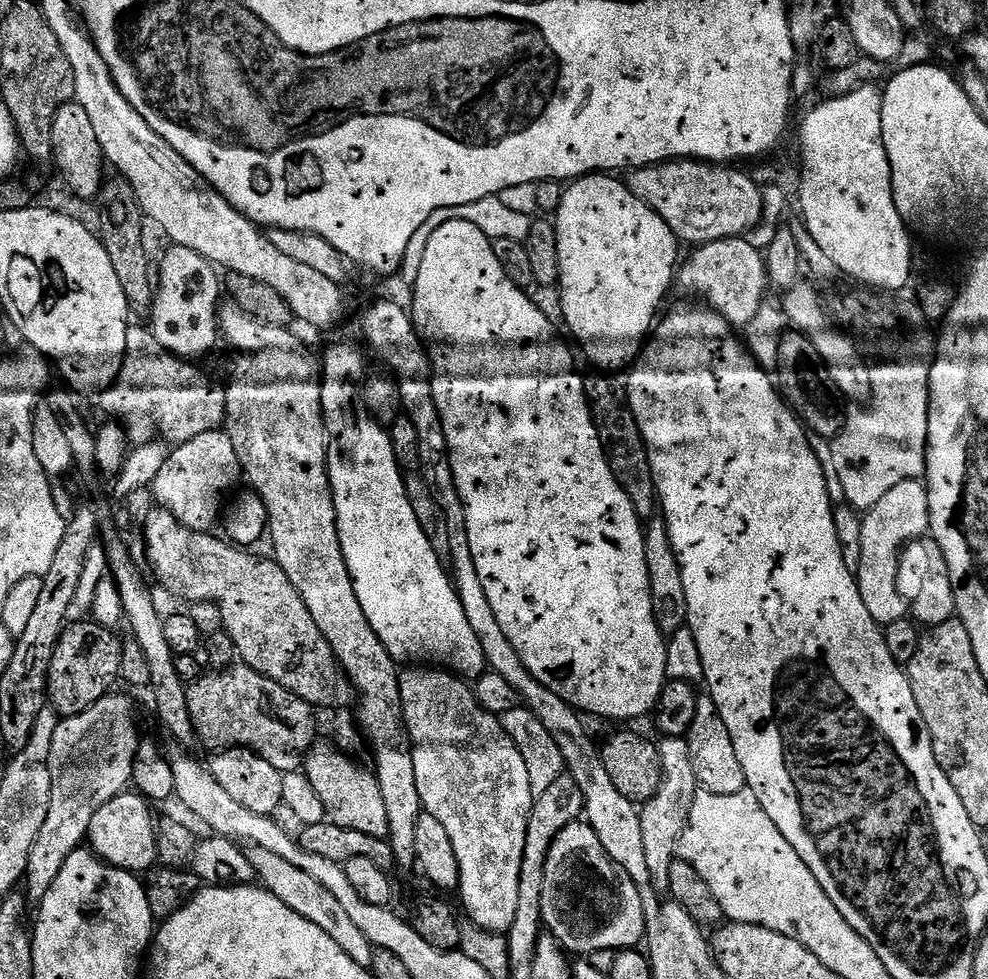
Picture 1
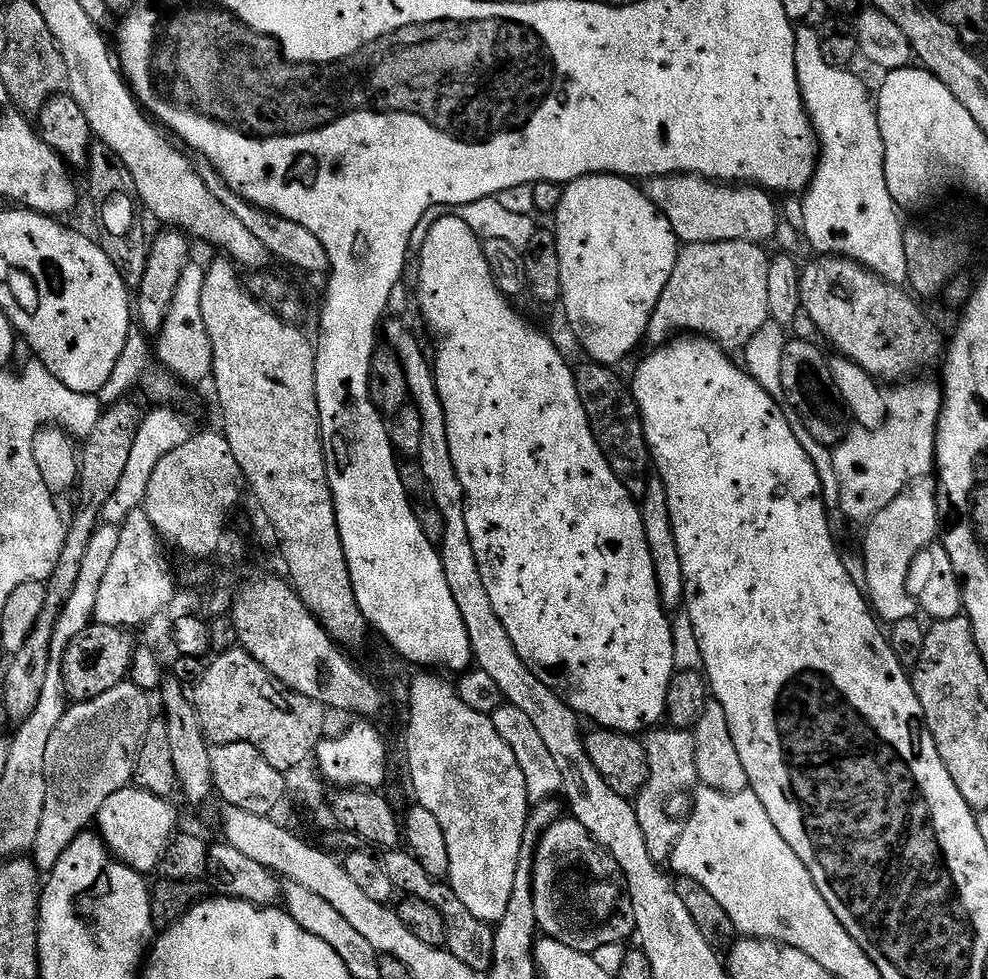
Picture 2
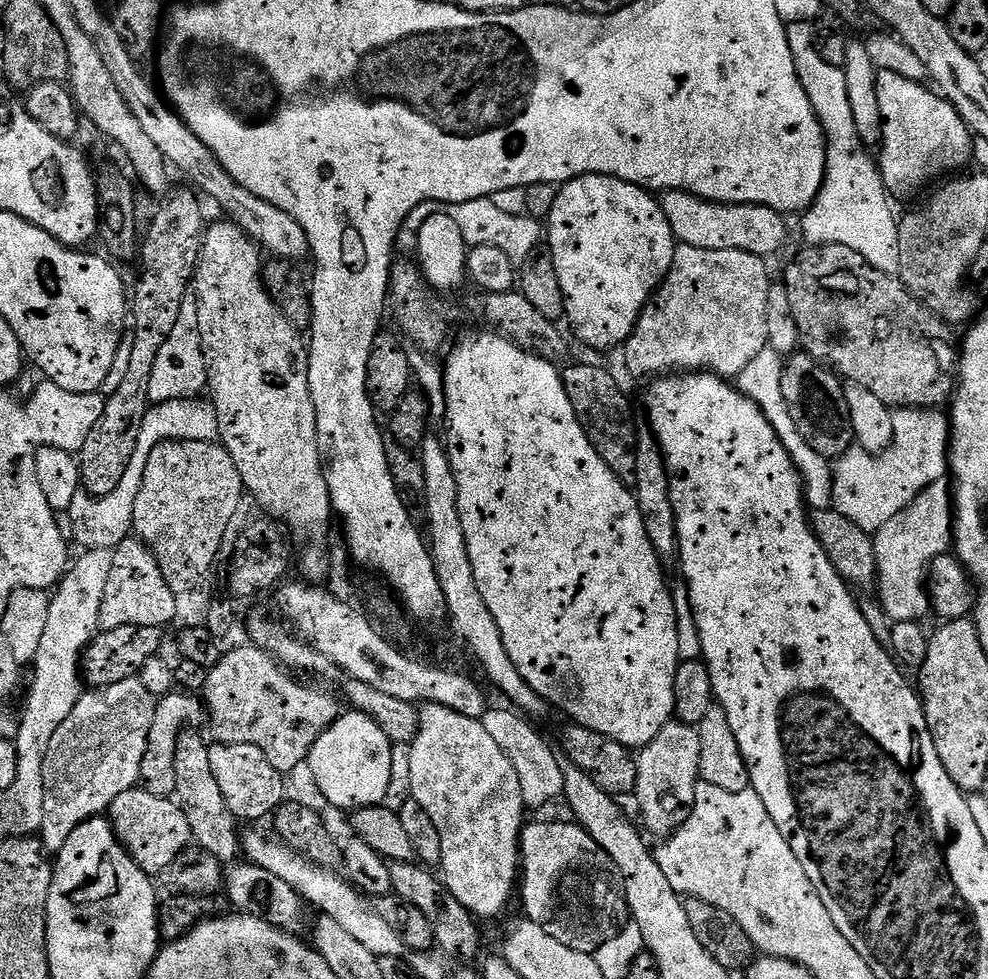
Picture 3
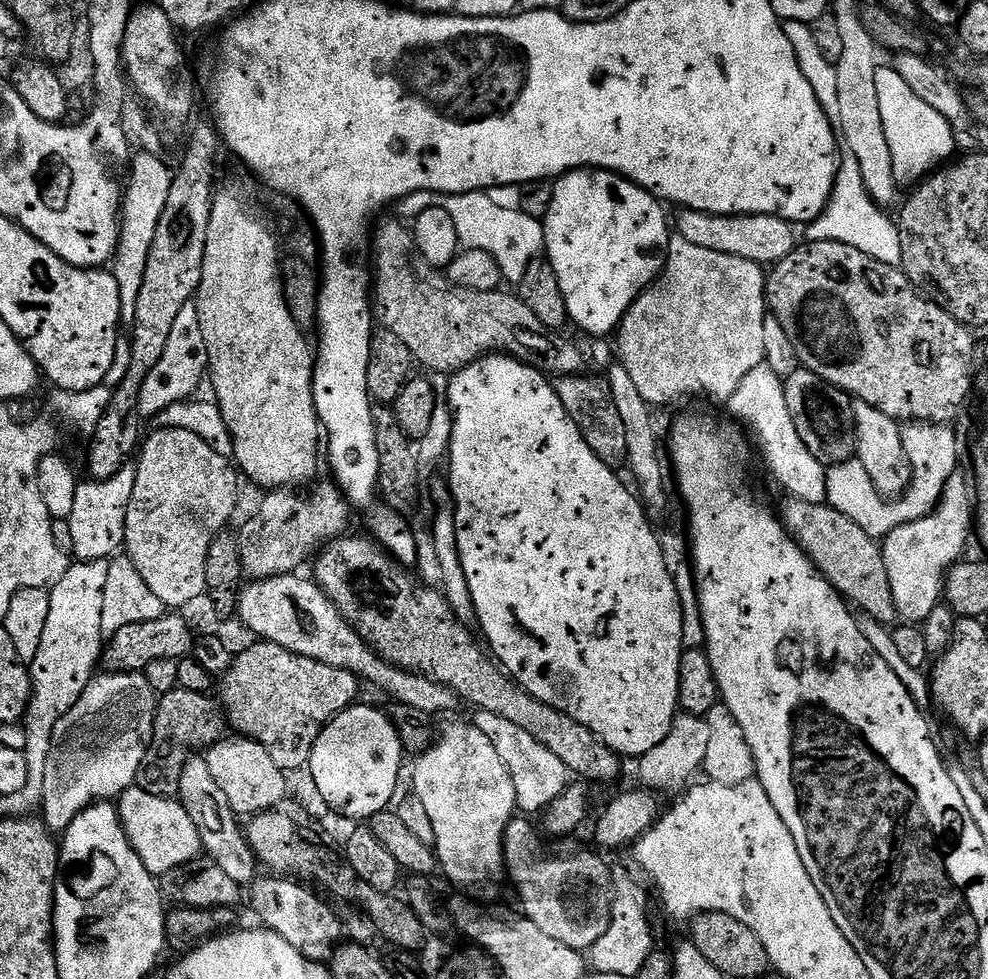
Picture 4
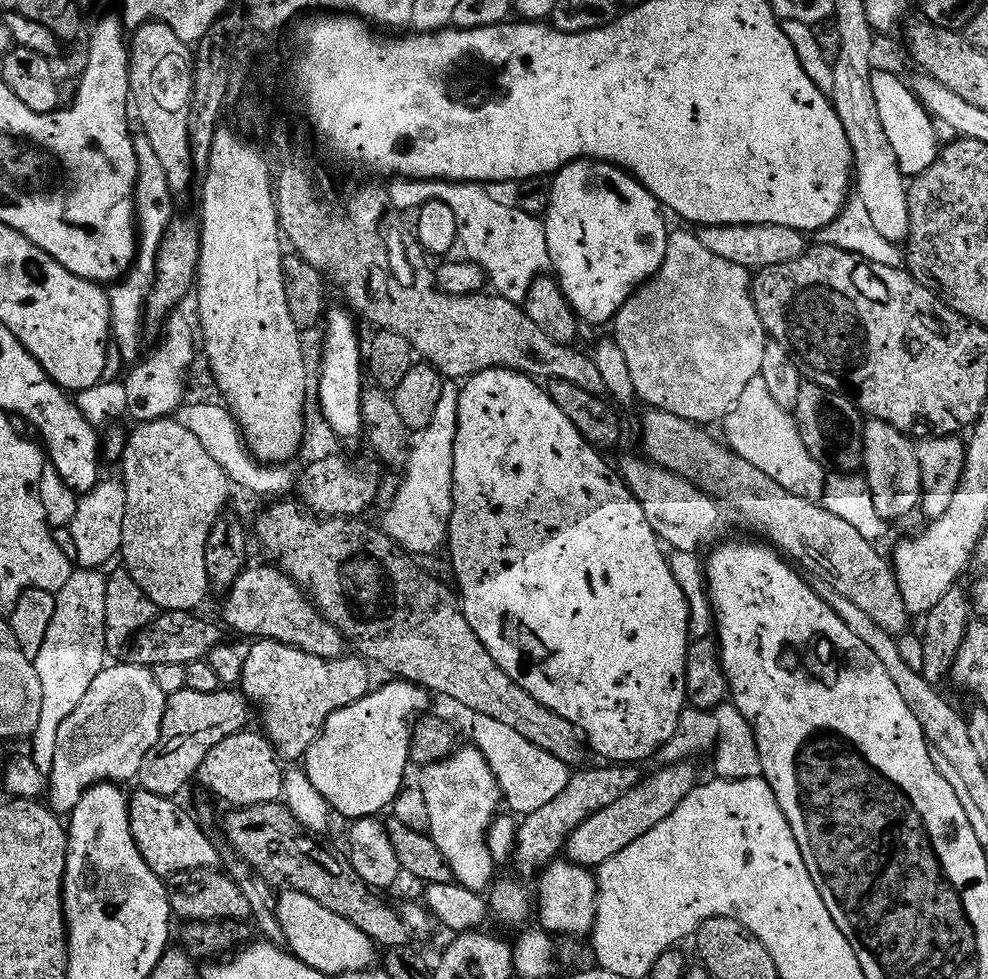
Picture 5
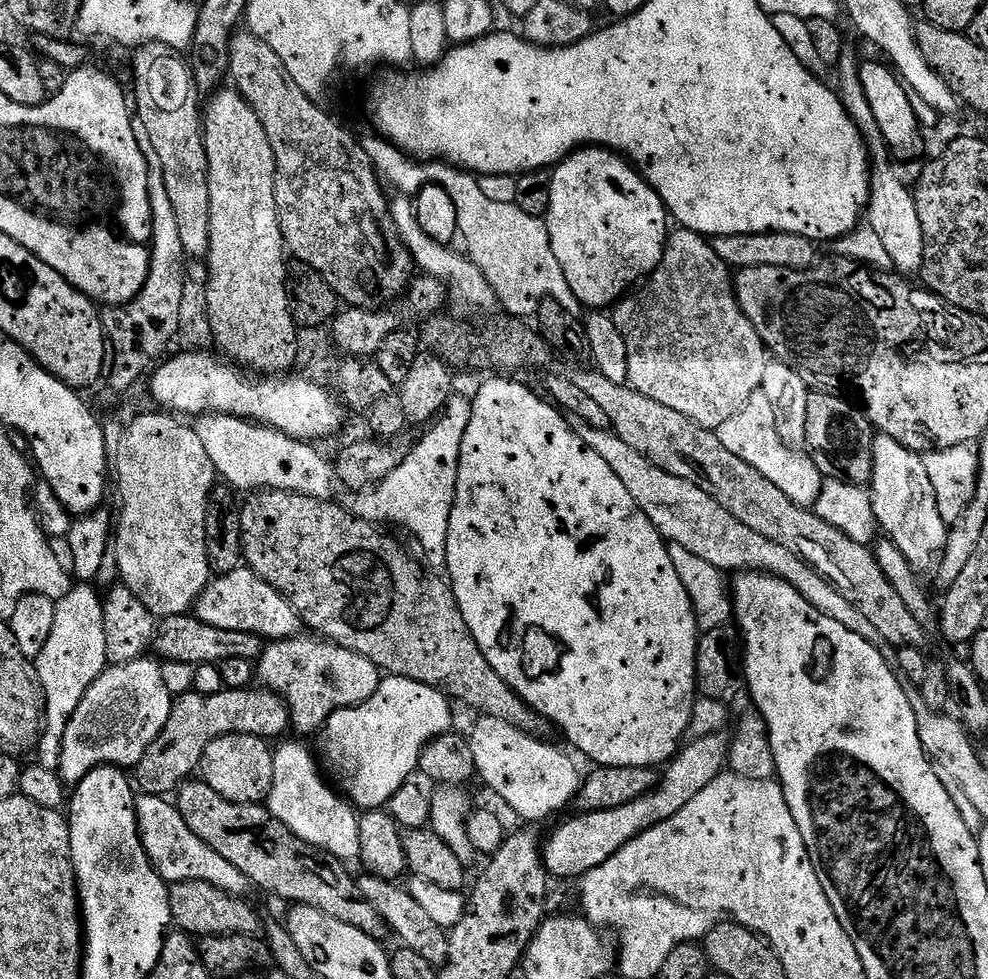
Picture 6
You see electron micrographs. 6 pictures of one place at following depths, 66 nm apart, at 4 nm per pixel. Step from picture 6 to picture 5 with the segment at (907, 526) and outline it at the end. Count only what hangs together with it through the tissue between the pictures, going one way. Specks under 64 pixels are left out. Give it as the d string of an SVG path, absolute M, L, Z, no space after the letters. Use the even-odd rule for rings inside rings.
M869 419L864 425L864 466L863 475L874 498L874 510L883 520L895 522L922 504L922 470L916 457L913 441L881 420Z

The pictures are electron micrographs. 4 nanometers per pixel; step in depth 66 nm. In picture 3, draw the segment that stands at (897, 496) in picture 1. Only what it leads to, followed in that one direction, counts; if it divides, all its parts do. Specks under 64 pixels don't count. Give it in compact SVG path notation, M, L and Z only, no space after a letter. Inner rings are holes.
M947 479L939 480L934 482L931 486L925 490L925 492L920 492L915 498L914 502L910 502L904 509L898 514L894 514L894 518L890 518L890 522L886 522L878 531L874 534L874 554L876 555L876 582L874 585L875 591L880 591L880 604L884 607L884 612L889 616L889 621L892 622L910 622L915 620L917 622L923 621L924 615L929 615L930 612L930 601L928 599L928 570L931 568L934 561L945 555L953 547L954 544L954 496L950 491L950 484Z

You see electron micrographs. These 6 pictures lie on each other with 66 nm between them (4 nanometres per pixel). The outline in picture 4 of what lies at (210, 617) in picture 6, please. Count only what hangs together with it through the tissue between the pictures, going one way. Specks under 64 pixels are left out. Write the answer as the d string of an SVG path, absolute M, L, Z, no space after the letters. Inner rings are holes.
M293 574L254 580L241 591L238 620L241 620L256 635L253 637L269 644L282 646L293 652L295 656L310 658L314 662L322 662L326 666L334 666L338 670L352 672L365 685L373 684L374 687L381 688L386 695L393 696L391 699L395 703L414 706L414 710L426 710L433 714L439 714L439 712L452 712L456 707L461 707L462 701L459 696L454 694L454 690L437 684L429 676L421 676L418 672L409 672L407 668L396 668L389 660L383 660L358 635L352 623L340 613L338 606L334 606L334 602L323 592L315 579L303 580L302 577L303 575Z

